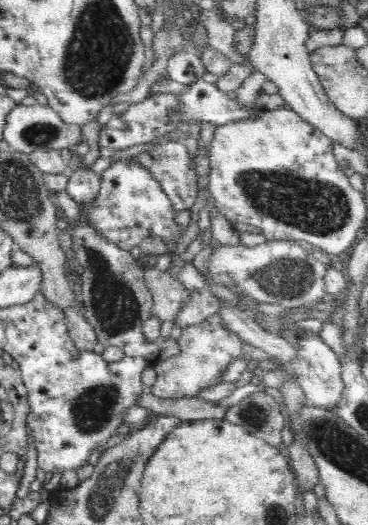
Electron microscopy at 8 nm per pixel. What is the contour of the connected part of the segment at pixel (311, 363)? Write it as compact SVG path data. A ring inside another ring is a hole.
M301 333L295 343L299 349L299 357L292 363L291 373L297 377L296 380L303 389L306 403L316 407L326 407L326 409L336 407L343 398L344 391L344 380L338 355L316 334Z

